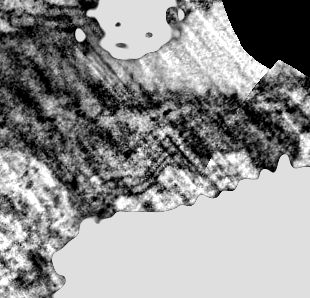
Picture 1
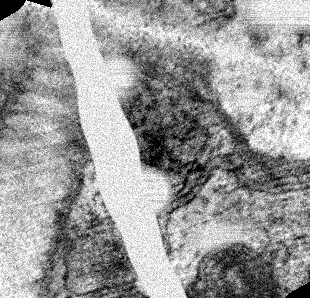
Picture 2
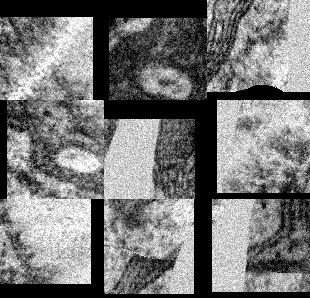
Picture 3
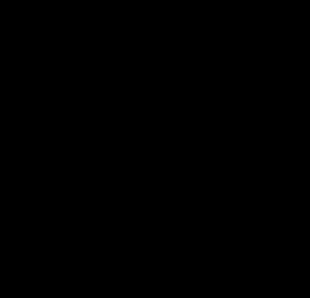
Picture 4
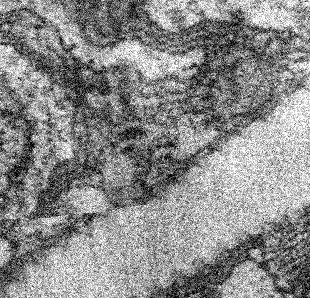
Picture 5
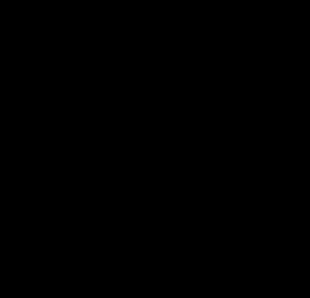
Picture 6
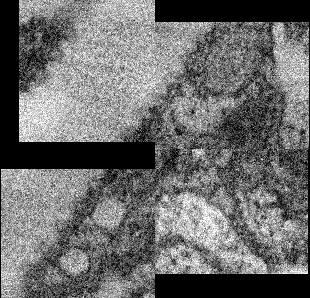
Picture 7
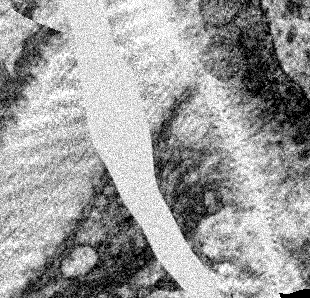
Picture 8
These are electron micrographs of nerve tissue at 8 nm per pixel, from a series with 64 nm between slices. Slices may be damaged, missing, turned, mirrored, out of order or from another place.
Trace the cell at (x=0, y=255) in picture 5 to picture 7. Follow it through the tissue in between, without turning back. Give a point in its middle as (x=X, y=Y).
(x=73, y=263)

